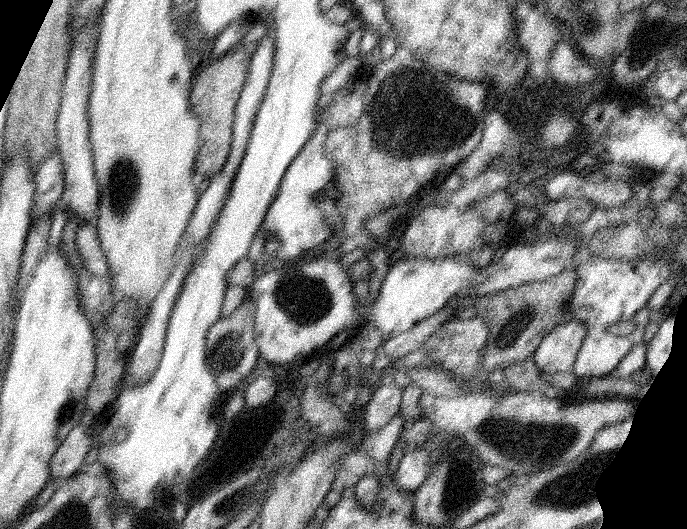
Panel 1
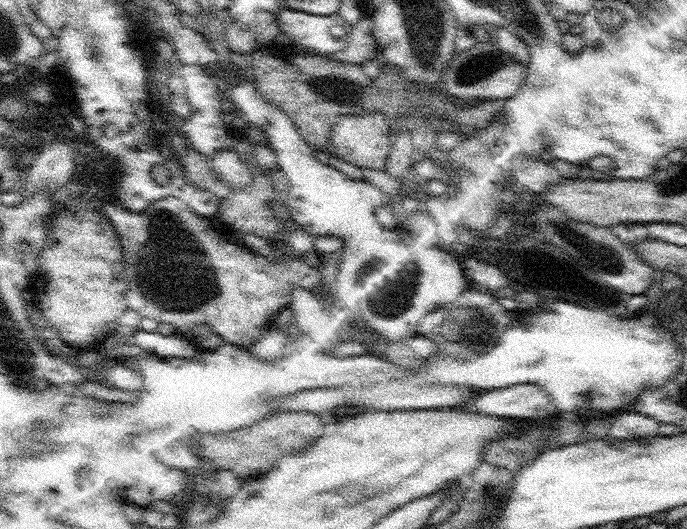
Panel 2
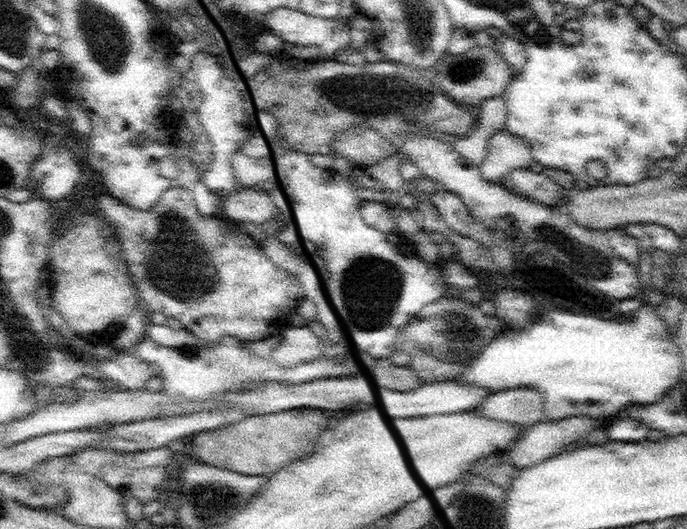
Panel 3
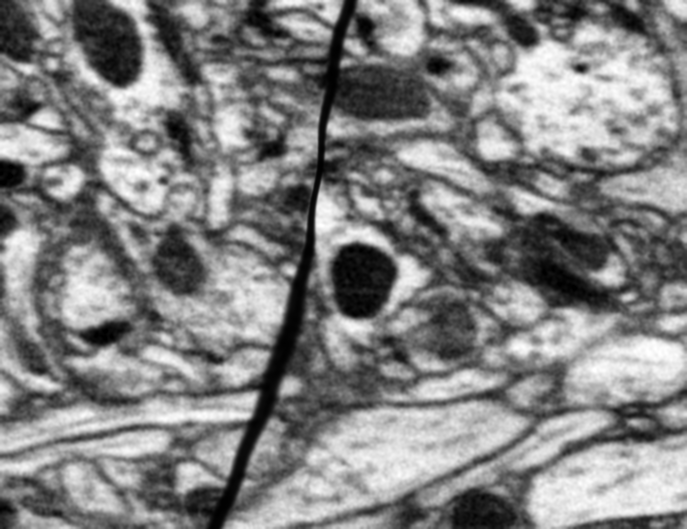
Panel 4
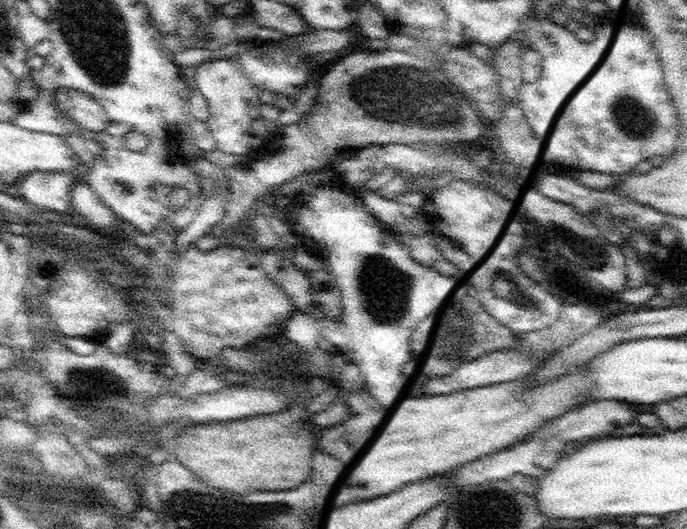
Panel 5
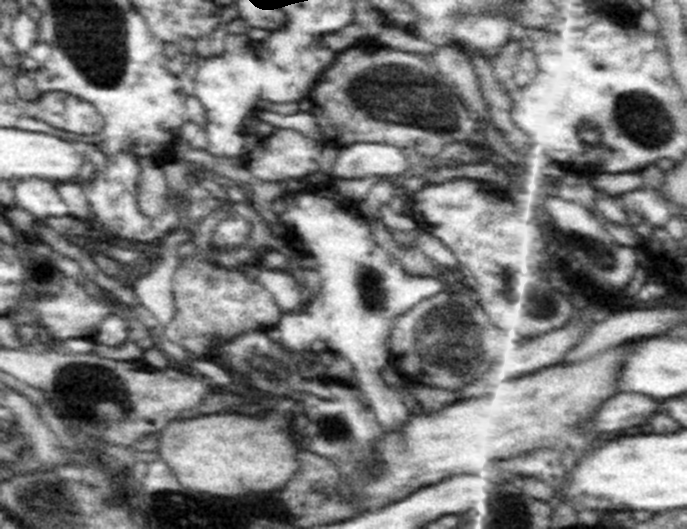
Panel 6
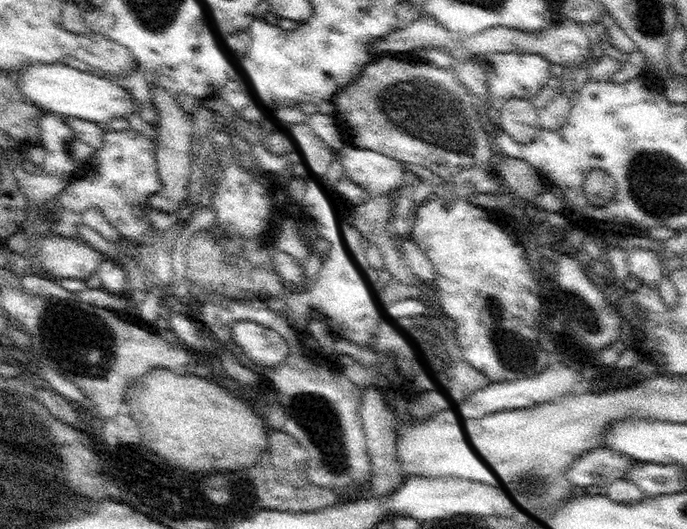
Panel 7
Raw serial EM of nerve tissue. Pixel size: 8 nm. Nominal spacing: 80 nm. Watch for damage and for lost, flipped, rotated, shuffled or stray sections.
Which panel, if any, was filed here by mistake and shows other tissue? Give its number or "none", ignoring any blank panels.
none

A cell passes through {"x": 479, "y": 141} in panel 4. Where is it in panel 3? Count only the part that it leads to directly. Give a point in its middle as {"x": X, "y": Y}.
{"x": 507, "y": 152}

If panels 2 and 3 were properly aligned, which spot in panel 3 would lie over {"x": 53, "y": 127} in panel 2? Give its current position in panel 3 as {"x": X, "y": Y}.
{"x": 62, "y": 121}

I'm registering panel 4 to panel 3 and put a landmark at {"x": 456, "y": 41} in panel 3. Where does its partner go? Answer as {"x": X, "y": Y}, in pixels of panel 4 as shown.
{"x": 439, "y": 39}

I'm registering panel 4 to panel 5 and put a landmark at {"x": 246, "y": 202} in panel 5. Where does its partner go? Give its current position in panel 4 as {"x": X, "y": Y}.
{"x": 247, "y": 200}

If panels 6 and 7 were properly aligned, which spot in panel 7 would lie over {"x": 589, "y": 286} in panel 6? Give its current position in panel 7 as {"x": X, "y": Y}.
{"x": 568, "y": 343}

